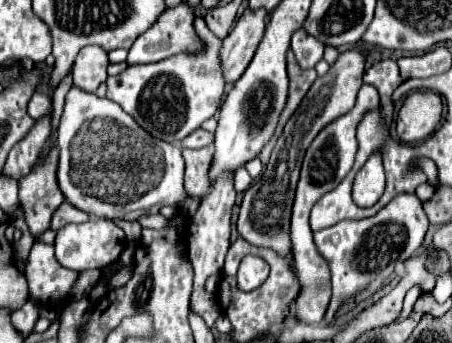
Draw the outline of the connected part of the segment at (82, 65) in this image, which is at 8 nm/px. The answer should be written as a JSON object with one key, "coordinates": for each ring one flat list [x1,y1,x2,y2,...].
{"coordinates":[[88,45,80,49,76,63,72,67,72,77,74,77,74,87,84,89,86,93,94,93,108,77,108,53,104,53,102,47,98,45]]}

